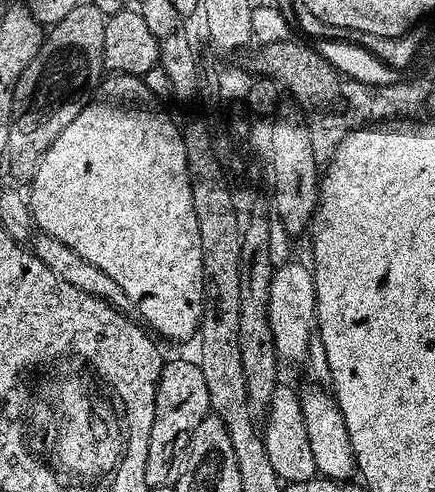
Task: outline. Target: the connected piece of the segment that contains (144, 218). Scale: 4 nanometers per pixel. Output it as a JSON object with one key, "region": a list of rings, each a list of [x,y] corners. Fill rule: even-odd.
{"region":[[[133,74],[107,77],[80,116],[44,152],[44,160],[40,160],[40,168],[36,168],[36,176],[28,184],[28,201],[35,227],[68,244],[88,264],[96,264],[96,268],[108,272],[124,288],[130,306],[138,309],[137,317],[155,335],[186,342],[198,333],[202,302],[206,299],[200,228],[196,228],[196,208],[192,208],[182,130],[158,104],[159,99],[150,93],[141,77]]]}

